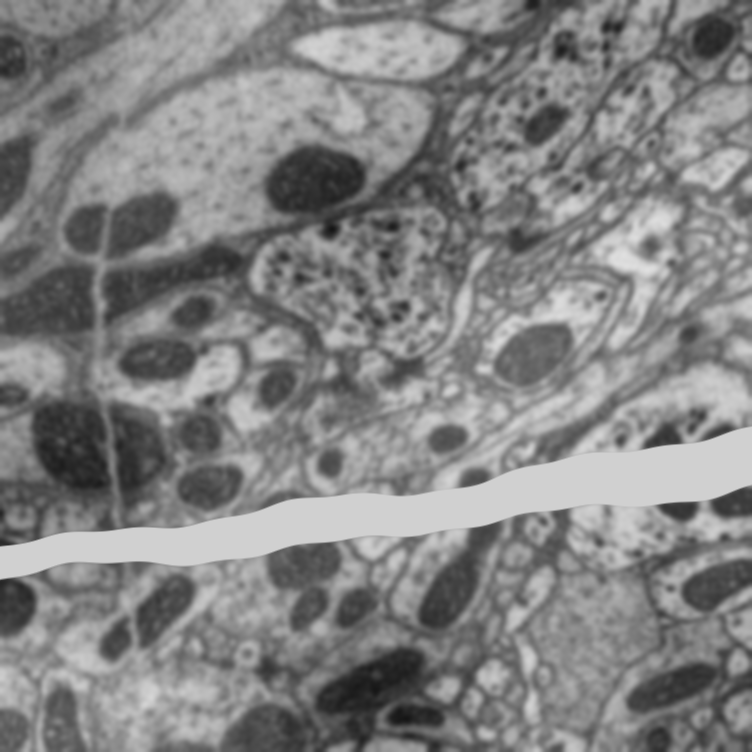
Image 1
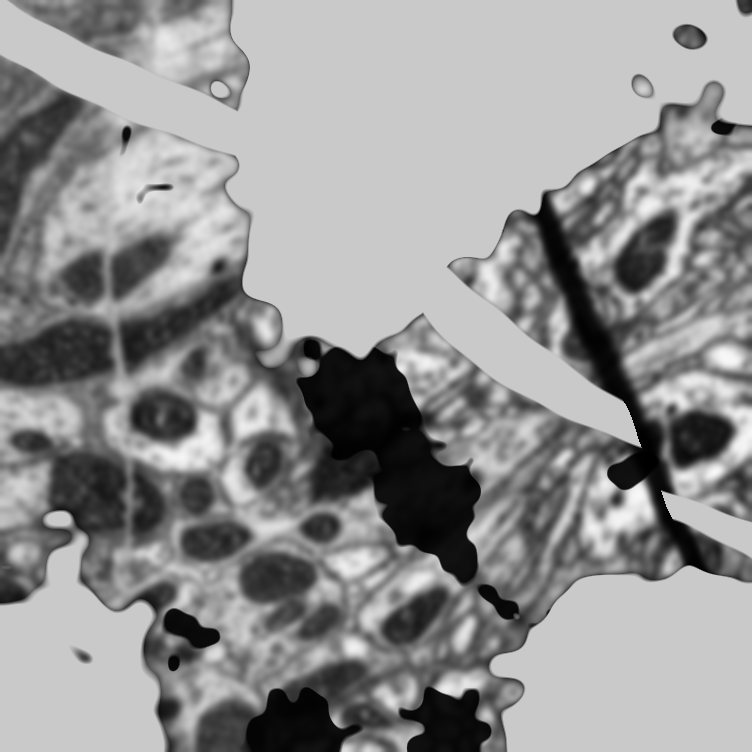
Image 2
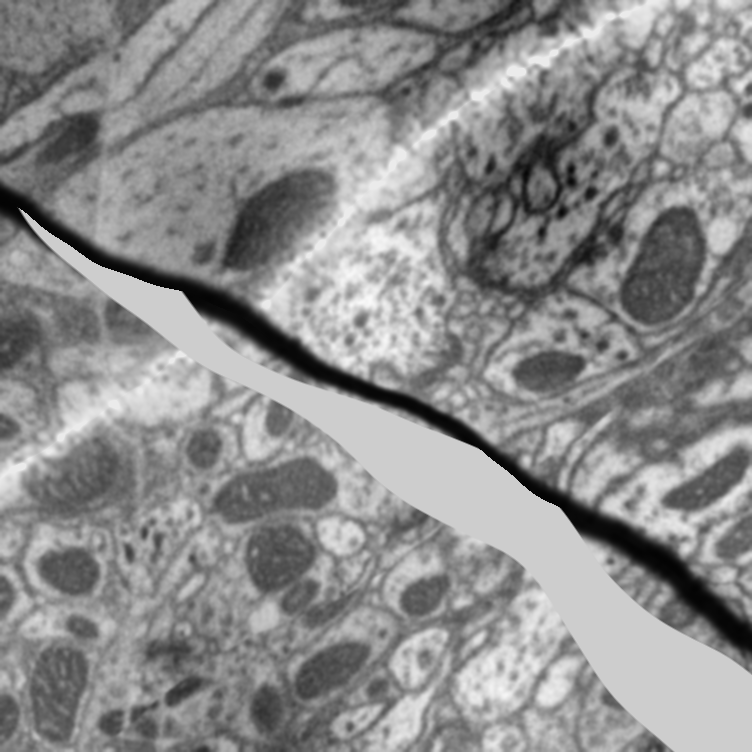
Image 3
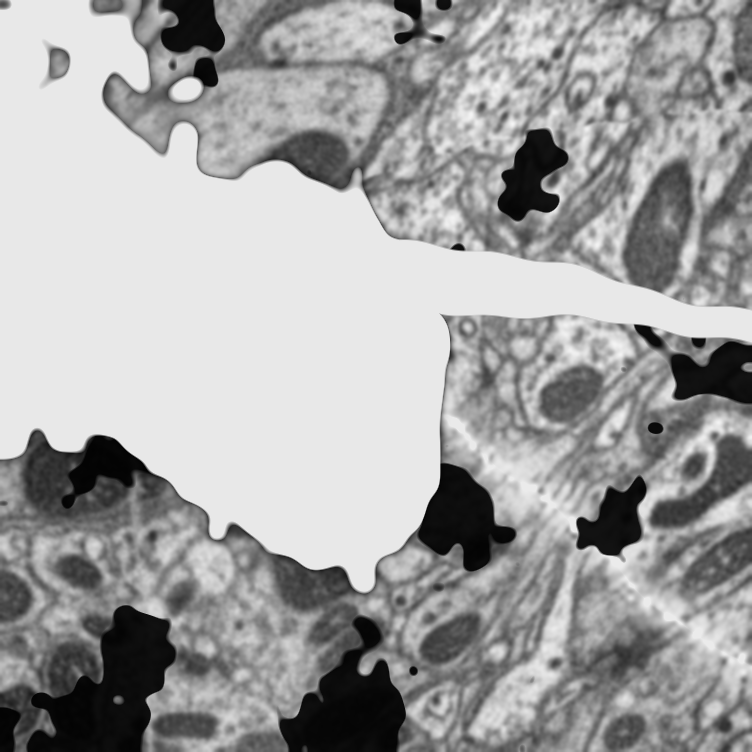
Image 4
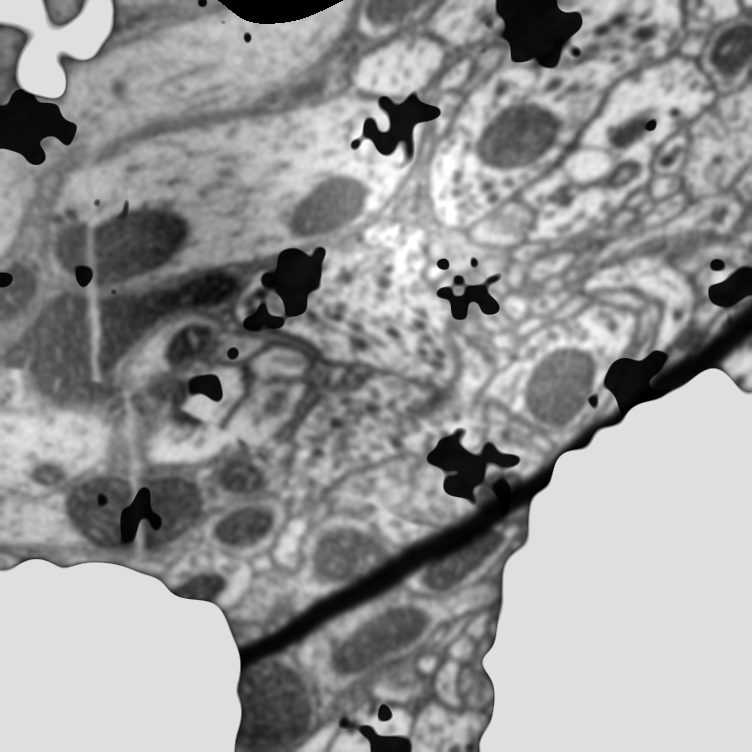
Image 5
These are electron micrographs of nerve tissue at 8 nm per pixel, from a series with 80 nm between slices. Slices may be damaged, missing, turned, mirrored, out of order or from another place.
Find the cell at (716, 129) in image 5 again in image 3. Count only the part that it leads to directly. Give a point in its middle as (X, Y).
(700, 119)

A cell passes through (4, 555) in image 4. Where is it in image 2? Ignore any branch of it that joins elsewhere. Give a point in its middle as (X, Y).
(22, 557)

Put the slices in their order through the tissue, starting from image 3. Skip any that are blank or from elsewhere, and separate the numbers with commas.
3, 4, 2, 1, 5

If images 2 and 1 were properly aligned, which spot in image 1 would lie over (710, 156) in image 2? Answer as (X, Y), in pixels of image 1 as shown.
(707, 152)

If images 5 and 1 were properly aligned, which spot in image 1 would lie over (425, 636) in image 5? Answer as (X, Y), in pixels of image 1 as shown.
(441, 670)

